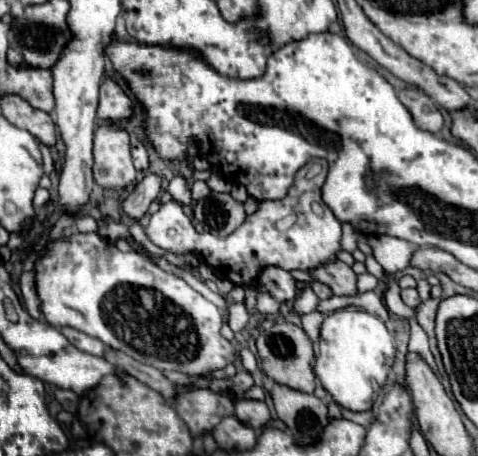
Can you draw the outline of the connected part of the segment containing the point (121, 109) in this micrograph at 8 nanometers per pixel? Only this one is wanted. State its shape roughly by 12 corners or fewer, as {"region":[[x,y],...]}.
{"region":[[111,78],[99,92],[97,118],[133,116],[133,98]]}

